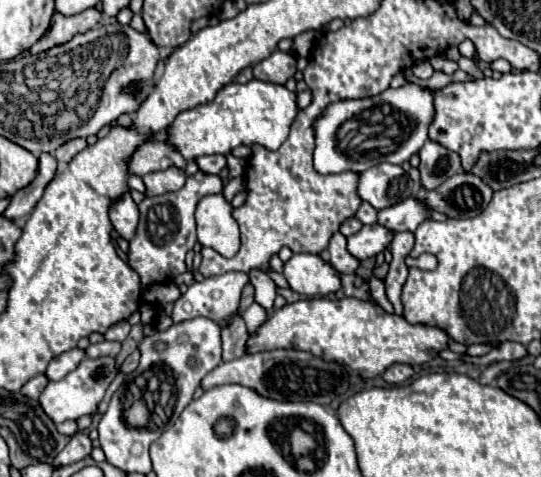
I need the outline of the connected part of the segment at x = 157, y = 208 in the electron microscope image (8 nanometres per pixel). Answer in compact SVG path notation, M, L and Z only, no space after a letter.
M197 172L189 176L185 186L177 192L169 192L163 196L145 196L145 200L139 204L141 220L139 220L137 236L129 242L129 266L141 276L143 286L169 282L187 270L185 256L189 248L193 248L197 242L195 216L193 216L195 206L203 196L217 194L221 190L223 184L219 176Z

